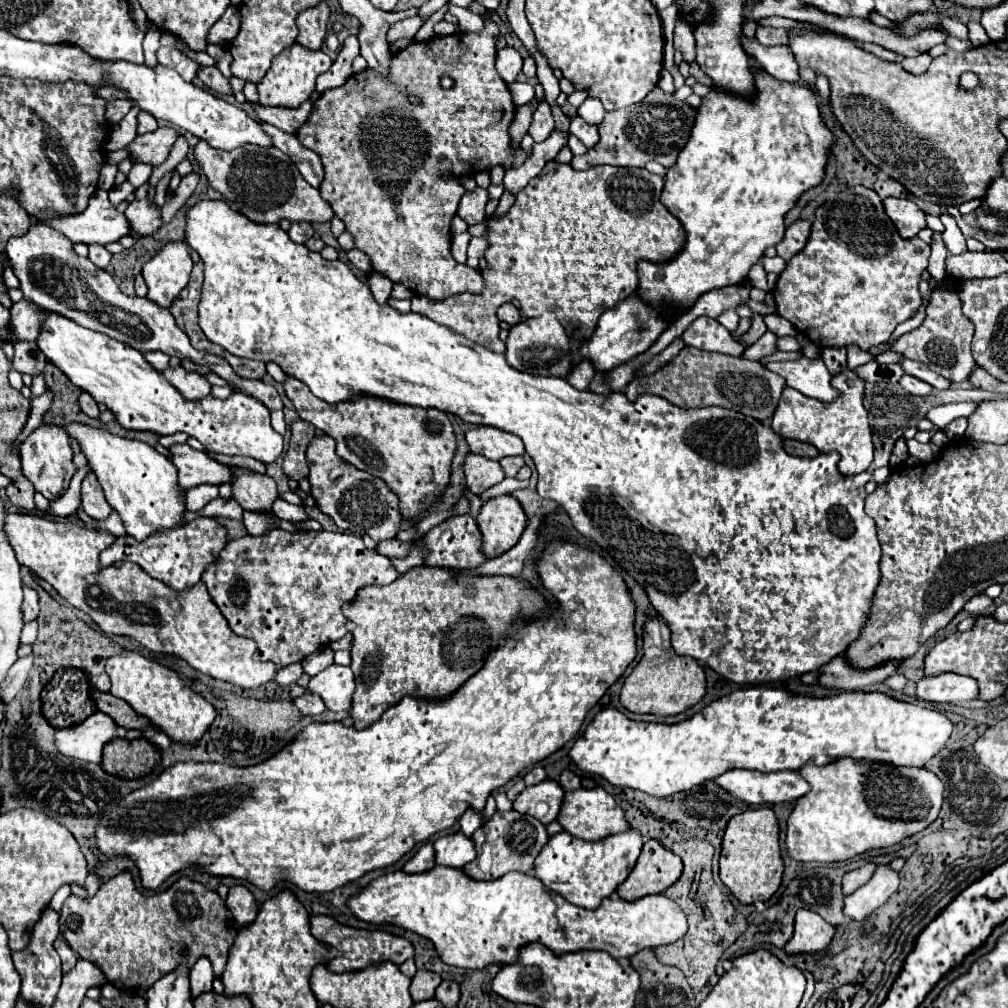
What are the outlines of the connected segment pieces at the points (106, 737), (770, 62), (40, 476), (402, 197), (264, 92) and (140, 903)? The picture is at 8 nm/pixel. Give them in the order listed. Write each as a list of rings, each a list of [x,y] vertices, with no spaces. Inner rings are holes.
[[[103,711],[93,713],[83,723],[59,729],[55,735],[57,751],[89,763],[103,761],[103,747],[119,735],[119,725]]]
[[[745,41],[743,47],[775,79],[789,81],[789,83],[799,81],[799,65],[795,63],[793,53],[789,51],[787,45],[765,46],[757,43],[757,41]]]
[[[41,425],[39,429],[35,429],[19,447],[19,457],[21,457],[21,467],[23,467],[23,475],[35,485],[35,489],[39,493],[43,493],[49,501],[57,499],[63,495],[63,491],[67,491],[69,481],[75,473],[73,467],[73,451],[69,445],[69,435],[63,431],[63,427],[57,425]]]
[[[489,13],[481,15],[481,19],[485,23],[485,27],[481,31],[475,31],[475,33],[461,33],[459,31],[459,33],[443,35],[443,37],[435,35],[429,41],[415,41],[415,43],[407,45],[405,49],[393,53],[391,67],[387,69],[387,75],[375,75],[375,71],[365,69],[361,73],[351,75],[345,85],[323,91],[321,97],[317,99],[317,103],[313,103],[311,115],[299,127],[299,131],[295,133],[301,145],[305,145],[307,149],[315,151],[321,157],[321,163],[323,163],[323,169],[325,169],[325,179],[323,179],[323,183],[319,187],[321,197],[333,207],[335,215],[345,223],[347,231],[353,235],[355,247],[359,251],[363,251],[371,259],[373,271],[385,275],[393,283],[405,285],[413,293],[423,295],[423,297],[433,299],[433,301],[443,301],[447,297],[461,295],[461,293],[475,295],[475,293],[483,291],[485,283],[483,283],[481,271],[479,269],[471,269],[469,265],[459,265],[451,257],[451,229],[449,229],[449,225],[451,225],[451,219],[457,215],[459,199],[465,193],[465,187],[463,187],[461,181],[465,177],[475,175],[475,173],[489,171],[495,165],[499,165],[503,169],[509,169],[513,165],[513,159],[515,159],[515,153],[517,153],[517,149],[513,147],[511,135],[509,135],[509,127],[511,127],[513,117],[515,117],[513,97],[509,93],[507,83],[503,83],[503,79],[495,71],[495,53],[497,53],[495,43],[497,43],[497,37],[499,37],[499,25],[489,17]],[[445,75],[453,79],[453,87],[449,87],[449,89],[441,87],[441,77],[445,77]],[[407,95],[419,95],[419,107],[415,107],[415,103],[411,103],[411,99],[407,99]]]
[[[293,43],[287,47],[287,51],[279,53],[279,57],[273,59],[267,75],[257,85],[259,101],[263,105],[281,105],[281,107],[299,107],[303,101],[309,99],[309,95],[315,91],[315,79],[317,75],[325,73],[331,67],[331,59],[325,51],[307,51],[301,43]]]
[[[123,871],[107,879],[107,883],[101,883],[99,891],[93,897],[77,897],[71,893],[61,907],[61,935],[71,945],[71,949],[79,957],[95,961],[103,969],[109,983],[133,995],[143,995],[159,977],[173,971],[181,959],[183,945],[191,949],[191,965],[197,961],[197,957],[207,955],[213,963],[215,977],[219,977],[227,963],[229,947],[237,937],[237,929],[239,925],[235,923],[231,911],[225,907],[221,895],[189,877],[181,877],[169,889],[155,891],[151,895],[139,891],[135,887],[133,875],[129,871]]]

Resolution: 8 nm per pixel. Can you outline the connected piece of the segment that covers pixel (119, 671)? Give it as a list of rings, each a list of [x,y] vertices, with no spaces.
[[[123,651],[107,659],[105,671],[111,677],[111,695],[127,701],[139,715],[147,715],[149,721],[173,741],[195,743],[217,715],[213,705],[187,687],[177,671],[151,661],[137,651]]]

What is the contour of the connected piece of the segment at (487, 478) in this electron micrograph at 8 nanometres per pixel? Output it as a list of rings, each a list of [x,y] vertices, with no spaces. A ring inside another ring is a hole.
[[[467,453],[465,457],[465,479],[467,479],[467,487],[479,495],[481,491],[489,489],[491,485],[503,481],[503,469],[499,465],[499,461],[491,461],[491,459],[483,459],[483,455],[475,455],[475,453]]]

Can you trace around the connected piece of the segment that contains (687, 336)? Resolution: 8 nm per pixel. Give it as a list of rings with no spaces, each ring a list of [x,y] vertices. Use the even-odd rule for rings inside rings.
[[[699,317],[695,319],[683,333],[685,345],[703,349],[703,351],[717,351],[717,353],[727,353],[727,355],[737,355],[741,357],[745,347],[733,339],[733,335],[717,321],[711,317]]]

